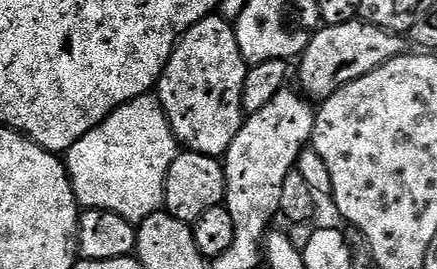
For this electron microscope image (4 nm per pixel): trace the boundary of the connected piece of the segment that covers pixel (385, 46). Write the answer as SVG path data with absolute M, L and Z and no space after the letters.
M352 21L332 27L320 26L297 60L300 83L298 86L308 100L328 99L346 83L357 81L357 77L365 77L365 73L385 65L385 61L404 54L405 43L403 47L402 42L404 43L404 40L396 32L386 31L377 25L362 21Z

